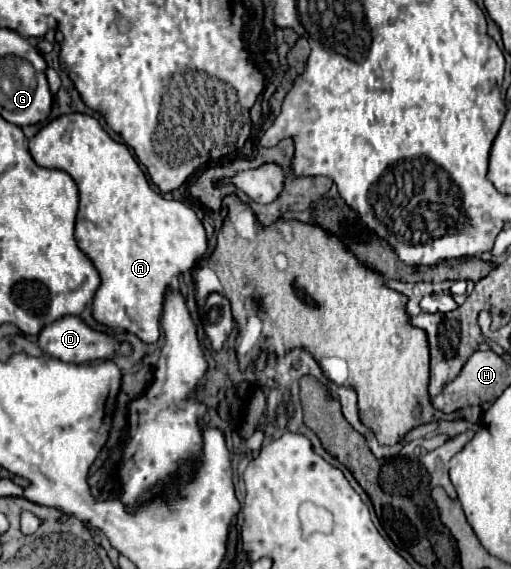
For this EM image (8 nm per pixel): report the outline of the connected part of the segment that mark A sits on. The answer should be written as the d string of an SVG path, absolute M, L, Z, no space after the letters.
M67 114L53 120L29 140L29 152L39 166L63 170L79 186L79 214L75 224L77 246L91 258L93 264L97 264L97 270L101 272L101 286L93 298L93 318L115 332L131 332L147 344L157 342L167 290L177 276L193 268L207 250L205 230L195 212L183 202L165 200L151 190L129 148L109 138L101 124L87 114Z

